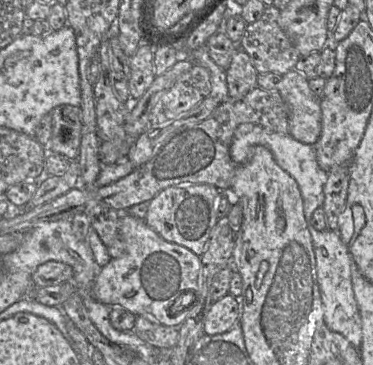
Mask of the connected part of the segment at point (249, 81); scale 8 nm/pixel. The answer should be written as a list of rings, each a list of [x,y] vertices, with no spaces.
[[[237,48],[226,70],[229,100],[240,100],[257,86],[258,74],[248,54]]]

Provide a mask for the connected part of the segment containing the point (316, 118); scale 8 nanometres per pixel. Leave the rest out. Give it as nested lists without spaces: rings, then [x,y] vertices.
[[[293,69],[283,75],[279,93],[289,112],[289,134],[301,143],[314,145],[321,133],[322,112],[308,79]]]

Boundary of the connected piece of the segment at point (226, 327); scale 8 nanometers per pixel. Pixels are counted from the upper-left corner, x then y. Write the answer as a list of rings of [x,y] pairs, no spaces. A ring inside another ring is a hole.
[[[230,293],[212,303],[204,320],[205,335],[217,335],[229,331],[240,321],[240,301]]]

